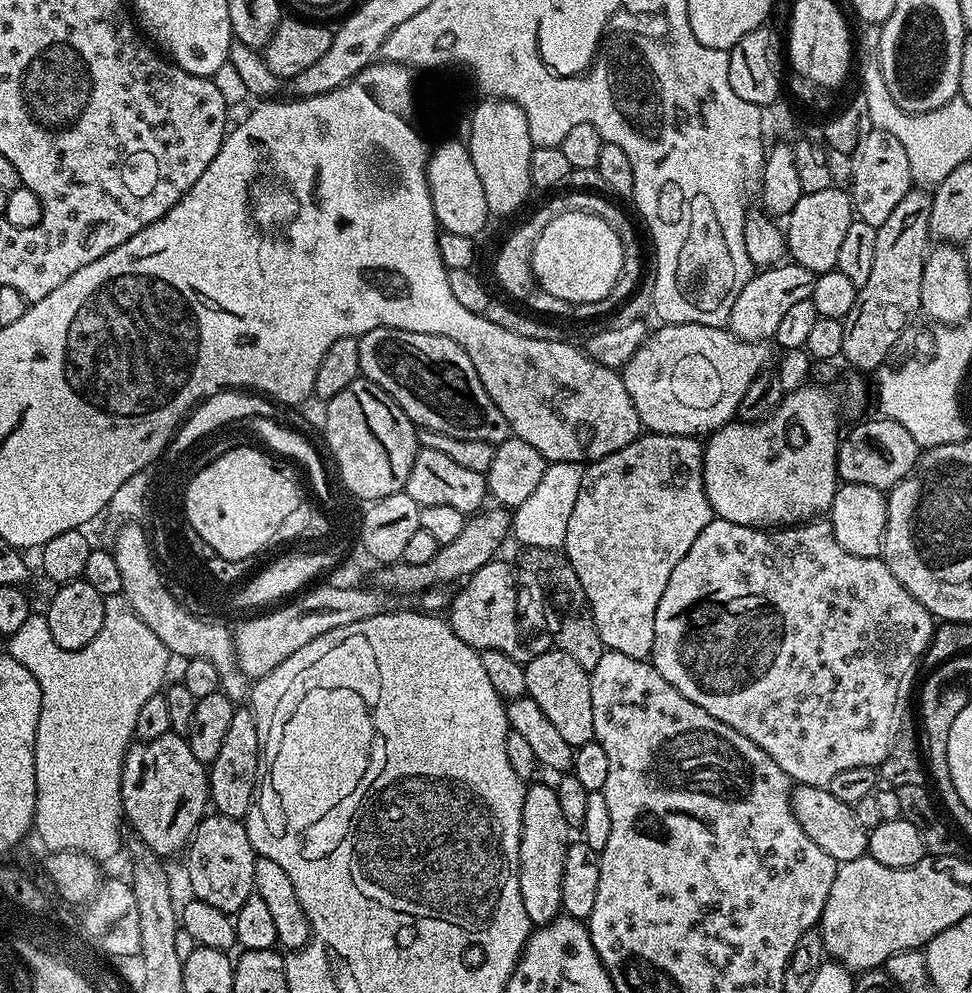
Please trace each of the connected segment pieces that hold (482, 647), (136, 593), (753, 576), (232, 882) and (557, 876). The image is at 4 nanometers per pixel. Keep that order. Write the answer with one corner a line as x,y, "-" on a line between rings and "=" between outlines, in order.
493,558
459,585
460,593
451,597
446,619
454,634
477,652
498,650
502,654
510,654
510,658
527,662
534,652
520,641
520,624
516,621
516,572
500,559
=
126,528
122,536
114,536
111,553
121,573
123,588
121,595
127,598
131,608
142,618
142,622
145,622
146,626
161,639
168,652
173,657
182,657
182,660
200,657
213,662
220,674
221,691
226,693
233,703
243,703
250,692
250,680
241,671
240,664
236,660
235,637
231,629
227,625
205,624
177,602
167,586
158,581
158,573
152,568
151,559
148,559
144,538
136,528
=
713,518
706,526
706,530
702,530
702,534
698,534
698,538
694,538
694,546
690,546
690,550
686,550
686,558
682,558
682,562
678,562
678,566
674,566
674,570
670,570
670,582
666,582
666,590
662,590
662,602
658,602
658,614
654,614
654,646
650,663
658,670
658,674
662,674
662,678
666,678
666,682
670,682
670,686
674,686
686,698
690,698
690,702
702,706
702,710
706,710
706,714
718,718
718,722
726,722
726,726
738,730
738,734
746,734
746,738
750,738
750,742
754,742
754,746
762,746
762,750
766,750
766,754
770,754
770,758
774,758
774,762
778,762
778,766
782,766
782,770
787,774
789,780
796,784
827,788
830,778
842,774
842,770
854,770
854,766
876,768
887,758
900,720
900,717
894,714
894,710
897,709
898,690
901,689
902,678
907,672
913,671
923,657
931,642
933,629
934,617
926,610
926,606
922,606
922,602
918,602
918,598
914,598
914,594
910,594
910,590
906,590
906,586
902,586
902,582
898,582
898,578
894,578
894,574
890,574
883,559
875,556
862,558
858,554
850,554
848,550
842,550
842,546
838,546
838,538
834,538
831,523
805,522
799,526
785,526
779,530
761,530
=
219,814
205,815
186,849
187,856
188,884
195,899
234,914
246,898
254,895
254,866
258,853
252,848
244,820
=
529,783
524,790
518,886
522,890
522,906
526,906
526,918
539,926
555,920
562,912
562,869
566,867
570,825
562,815
555,787
551,783
536,783

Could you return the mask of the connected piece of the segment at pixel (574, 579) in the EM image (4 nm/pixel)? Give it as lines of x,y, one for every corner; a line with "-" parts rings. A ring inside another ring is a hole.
525,547
522,553
526,571
544,572
544,624
551,643
559,651
570,654
578,666
589,670
598,666
598,658
602,658
606,649
596,633
594,614
586,590
582,590
582,582
578,582
578,574
574,574
574,566
570,566
567,556
556,550

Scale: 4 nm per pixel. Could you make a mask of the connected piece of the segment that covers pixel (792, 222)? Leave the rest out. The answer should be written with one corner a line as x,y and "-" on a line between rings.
839,186
805,192
786,217
786,252
795,263
817,274
831,272
838,262
838,249
854,219
852,197

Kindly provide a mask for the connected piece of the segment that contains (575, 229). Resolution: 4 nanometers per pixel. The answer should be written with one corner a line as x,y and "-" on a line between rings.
563,212
538,234
532,255
532,273
546,294
571,304
602,302
620,277
622,242
602,218
585,212

